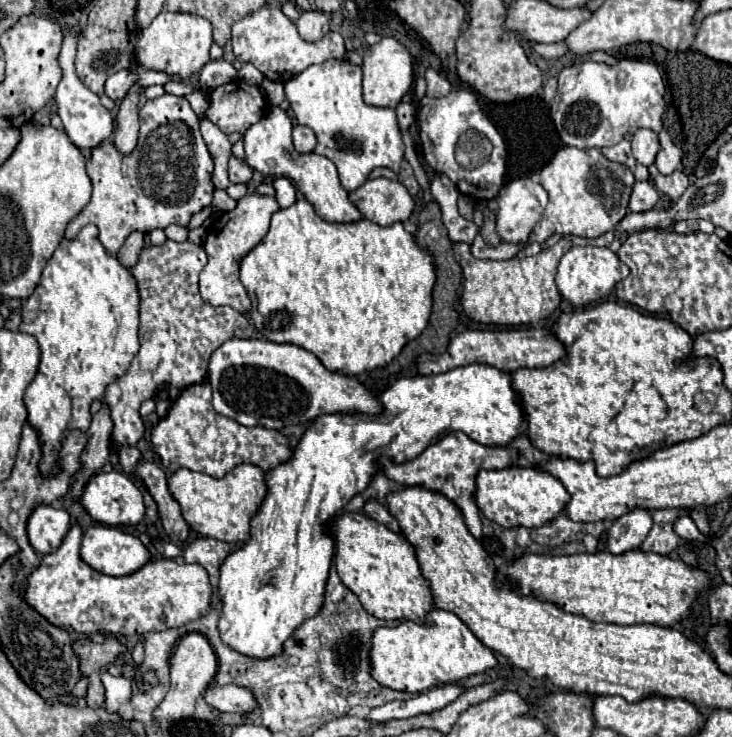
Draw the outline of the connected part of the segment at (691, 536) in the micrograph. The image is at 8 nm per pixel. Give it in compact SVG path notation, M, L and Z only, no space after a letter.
M688 516L677 519L673 525L673 530L689 542L704 542L706 540L706 537L698 530L694 521Z

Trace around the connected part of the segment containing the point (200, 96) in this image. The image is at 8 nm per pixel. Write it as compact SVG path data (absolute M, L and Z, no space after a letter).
M193 91L193 93L189 93L189 95L185 95L185 99L191 103L191 107L193 107L193 111L199 115L199 117L205 117L205 111L207 111L207 107L209 107L209 103L207 103L207 97L205 97L205 93L203 91Z

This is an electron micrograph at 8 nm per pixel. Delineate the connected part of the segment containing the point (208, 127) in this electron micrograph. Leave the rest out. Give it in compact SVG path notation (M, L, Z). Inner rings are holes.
M201 119L201 135L213 155L215 171L213 171L213 183L217 189L227 189L229 177L227 177L227 161L231 157L231 143L227 135L215 127L209 119Z

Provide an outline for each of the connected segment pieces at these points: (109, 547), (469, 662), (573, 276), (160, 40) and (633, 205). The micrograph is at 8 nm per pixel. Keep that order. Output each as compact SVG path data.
M95 525L85 531L81 557L105 575L131 575L149 563L151 553L143 543L115 527Z
M433 609L423 625L401 621L397 627L379 627L373 633L371 661L371 675L383 687L407 691L413 695L431 687L459 683L497 665L495 653L485 647L455 613L443 609Z
M571 247L559 263L557 269L557 287L565 301L569 301L573 307L585 307L597 301L603 301L619 281L623 281L629 275L629 267L619 261L619 257L609 251L607 247Z
M159 13L153 23L141 31L139 43L135 47L137 63L143 69L163 71L171 77L189 79L193 73L199 73L201 67L209 61L209 49L213 43L211 23L203 17L189 15L189 13Z
M637 181L635 187L633 187L633 193L631 193L631 201L629 201L629 209L633 213L639 213L639 211L651 211L659 201L659 195L655 191L655 187L647 181Z

